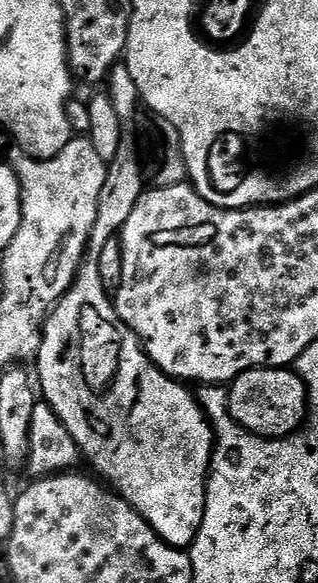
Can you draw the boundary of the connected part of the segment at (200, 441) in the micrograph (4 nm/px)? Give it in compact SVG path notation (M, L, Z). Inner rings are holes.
M124 62L113 65L113 73L109 76L107 87L109 87L107 88L107 94L115 105L116 113L119 114L121 122L119 154L114 160L108 161L103 190L99 194L99 210L95 214L95 226L91 226L89 244L85 248L85 258L81 261L77 277L73 280L73 285L65 292L65 297L45 317L45 323L41 330L41 345L35 357L35 365L37 364L35 376L39 381L39 392L43 397L44 403L50 404L55 410L55 414L63 422L63 426L67 426L67 430L71 430L71 438L75 438L77 449L79 449L86 461L89 459L90 466L98 472L96 475L118 496L123 497L158 532L166 544L170 544L172 548L188 549L194 538L197 537L197 531L203 522L203 514L205 513L205 481L209 475L209 463L213 457L213 425L210 424L209 417L205 415L201 408L198 397L194 393L192 396L185 389L188 387L182 381L166 376L150 360L148 354L145 353L145 349L141 347L141 342L137 339L137 335L119 318L116 303L111 299L110 293L105 292L103 280L99 276L99 256L103 251L103 246L120 233L122 226L127 222L127 218L131 218L131 210L135 210L135 202L139 202L139 198L147 191L147 183L145 184L145 176L147 180L147 168L145 172L145 136L141 133L140 126L137 125L137 104L139 108L142 98L135 86L135 78L131 78L131 70Z

